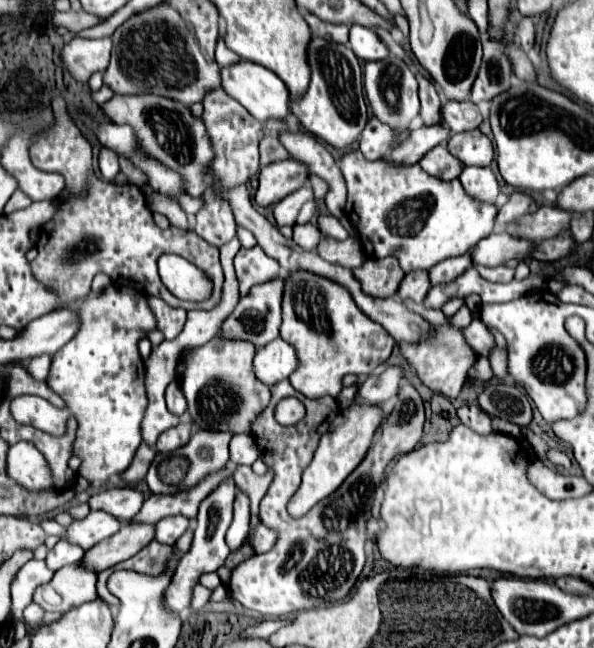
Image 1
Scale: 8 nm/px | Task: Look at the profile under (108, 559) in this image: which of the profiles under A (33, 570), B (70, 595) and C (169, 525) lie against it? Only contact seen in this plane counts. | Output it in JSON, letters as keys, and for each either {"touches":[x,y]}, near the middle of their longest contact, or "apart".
{"A":"apart","B":{"touches":[90,566]},"C":{"touches":[154,531]}}

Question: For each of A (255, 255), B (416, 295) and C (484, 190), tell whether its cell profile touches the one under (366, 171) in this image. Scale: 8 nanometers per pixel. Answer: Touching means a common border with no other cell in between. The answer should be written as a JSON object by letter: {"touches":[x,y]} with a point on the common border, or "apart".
{"A":"apart","B":{"touches":[417,269]},"C":{"touches":[474,196]}}

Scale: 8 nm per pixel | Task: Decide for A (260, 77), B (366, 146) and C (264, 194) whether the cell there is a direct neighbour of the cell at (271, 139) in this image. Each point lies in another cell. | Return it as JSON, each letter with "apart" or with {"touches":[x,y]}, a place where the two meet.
{"A":{"touches":[275,120]},"B":"apart","C":{"touches":[274,162]}}

